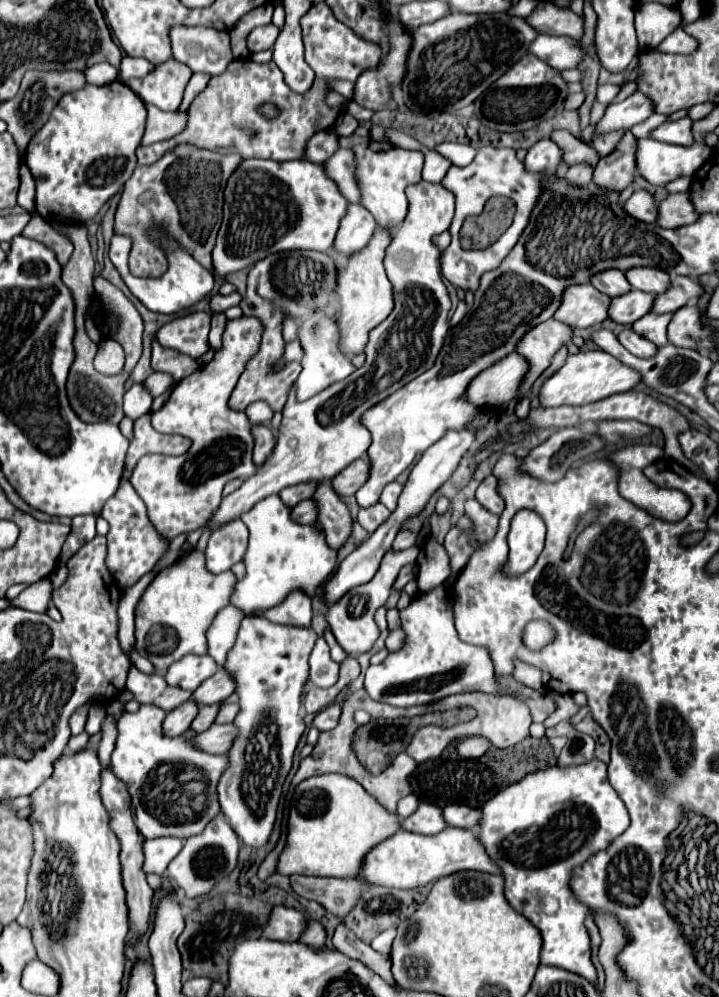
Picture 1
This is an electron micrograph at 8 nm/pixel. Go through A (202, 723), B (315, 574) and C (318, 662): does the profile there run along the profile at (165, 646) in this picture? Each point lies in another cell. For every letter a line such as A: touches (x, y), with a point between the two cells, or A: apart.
A: apart
B: touches (233, 592)
C: apart

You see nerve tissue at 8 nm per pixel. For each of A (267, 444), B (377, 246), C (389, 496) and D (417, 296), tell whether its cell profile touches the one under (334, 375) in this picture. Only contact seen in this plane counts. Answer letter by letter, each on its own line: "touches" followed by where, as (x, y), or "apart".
A: apart
B: touches (339, 339)
C: apart
D: touches (322, 390)

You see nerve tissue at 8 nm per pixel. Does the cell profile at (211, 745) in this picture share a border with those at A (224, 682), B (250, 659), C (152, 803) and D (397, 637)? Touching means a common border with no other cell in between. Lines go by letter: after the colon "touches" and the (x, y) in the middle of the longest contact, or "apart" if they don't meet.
A: apart
B: touches (233, 739)
C: touches (203, 751)
D: apart

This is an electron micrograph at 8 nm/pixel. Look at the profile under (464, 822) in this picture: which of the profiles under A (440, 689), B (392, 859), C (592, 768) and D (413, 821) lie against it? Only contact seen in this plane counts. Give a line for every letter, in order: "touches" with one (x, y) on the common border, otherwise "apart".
A: apart
B: touches (461, 828)
C: touches (478, 820)
D: touches (442, 817)

